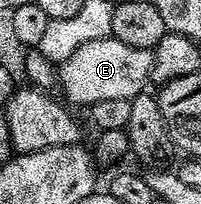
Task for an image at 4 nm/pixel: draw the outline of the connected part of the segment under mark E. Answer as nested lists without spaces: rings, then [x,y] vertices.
[[[110,36],[83,43],[69,59],[60,63],[58,79],[60,89],[63,88],[66,101],[70,105],[90,106],[110,98],[130,100],[144,91],[153,69],[154,53],[150,49],[127,46]]]

